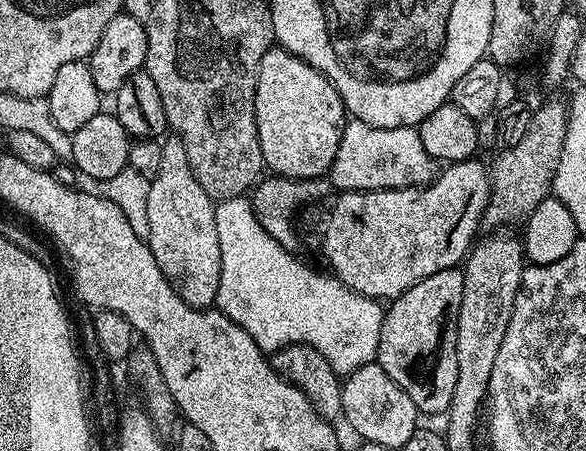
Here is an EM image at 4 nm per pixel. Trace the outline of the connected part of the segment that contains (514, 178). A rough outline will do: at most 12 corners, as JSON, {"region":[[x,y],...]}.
{"region":[[549,100],[489,168],[484,223],[525,222],[551,196],[569,106]]}

